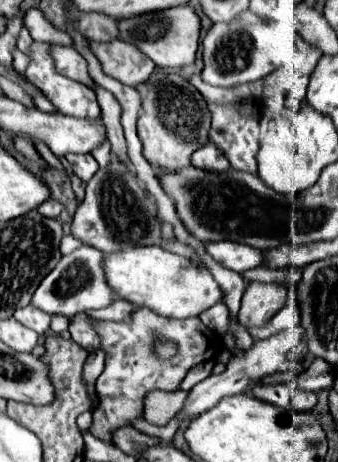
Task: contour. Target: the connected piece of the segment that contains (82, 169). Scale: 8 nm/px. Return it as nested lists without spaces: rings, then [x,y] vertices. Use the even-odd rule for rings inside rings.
[[[67,154],[67,160],[71,164],[71,170],[83,180],[87,182],[99,168],[97,160],[91,154]]]

